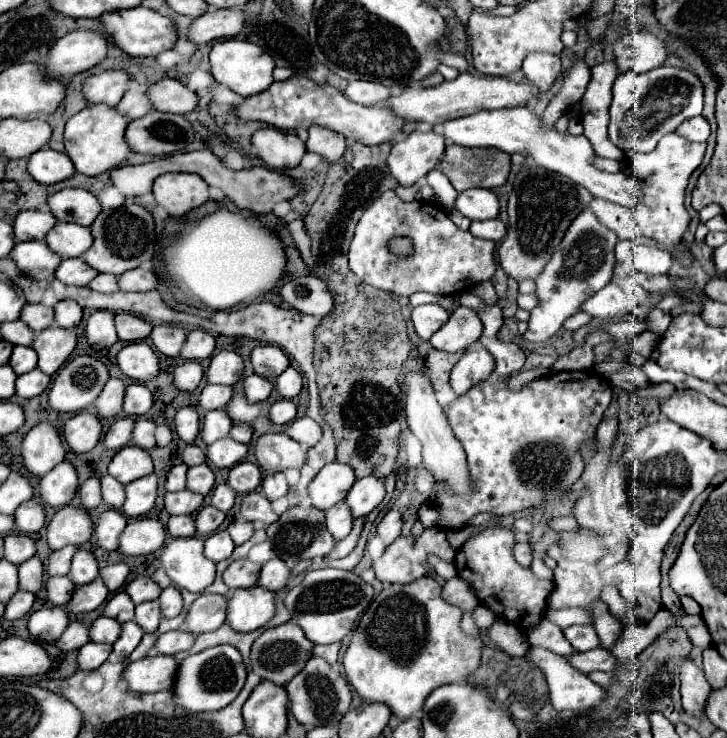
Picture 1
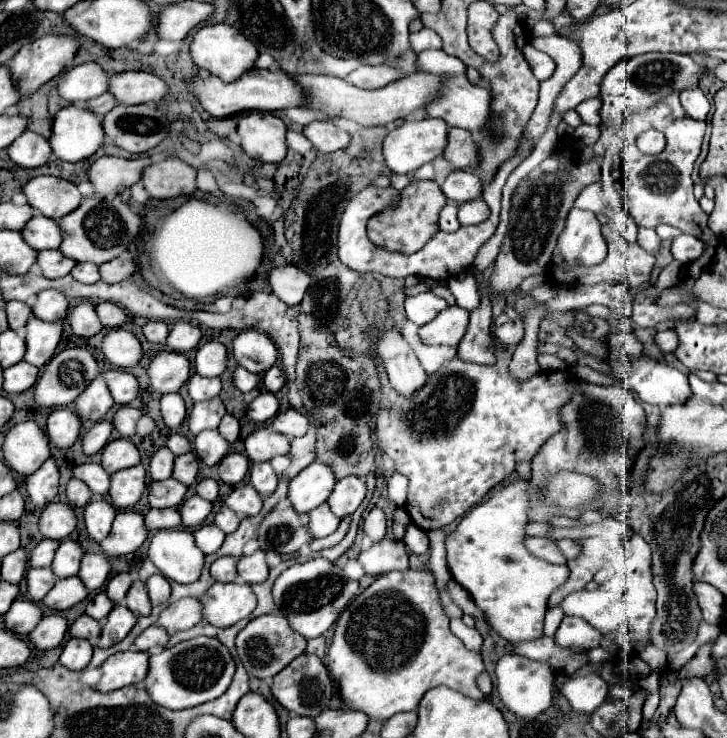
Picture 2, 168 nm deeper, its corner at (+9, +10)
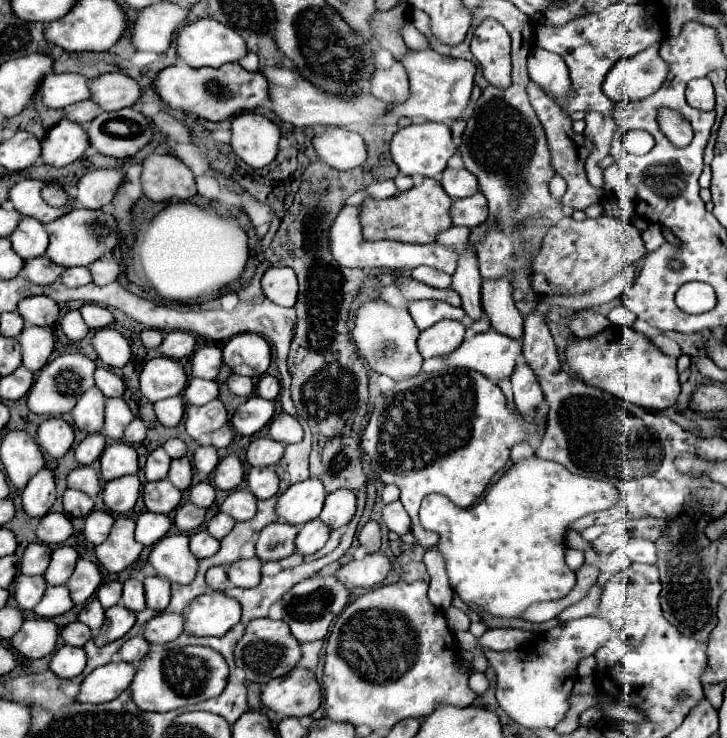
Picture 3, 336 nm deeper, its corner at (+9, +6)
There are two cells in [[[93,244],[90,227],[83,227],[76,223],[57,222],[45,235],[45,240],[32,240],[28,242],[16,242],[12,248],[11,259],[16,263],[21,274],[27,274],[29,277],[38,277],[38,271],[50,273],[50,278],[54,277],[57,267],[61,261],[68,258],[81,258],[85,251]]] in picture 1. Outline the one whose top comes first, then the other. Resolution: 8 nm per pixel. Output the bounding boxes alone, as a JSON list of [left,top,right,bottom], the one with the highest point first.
[[45,222,93,259],[11,240,61,277]]

